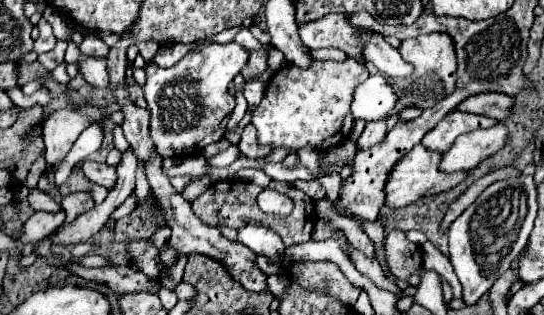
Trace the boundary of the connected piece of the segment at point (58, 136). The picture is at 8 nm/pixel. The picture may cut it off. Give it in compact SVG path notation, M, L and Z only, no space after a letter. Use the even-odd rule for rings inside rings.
M84 105L80 111L52 109L44 117L42 135L46 143L48 171L54 171L58 167L58 163L66 157L78 135L88 127L88 123L100 117L104 117L104 111L92 105Z

